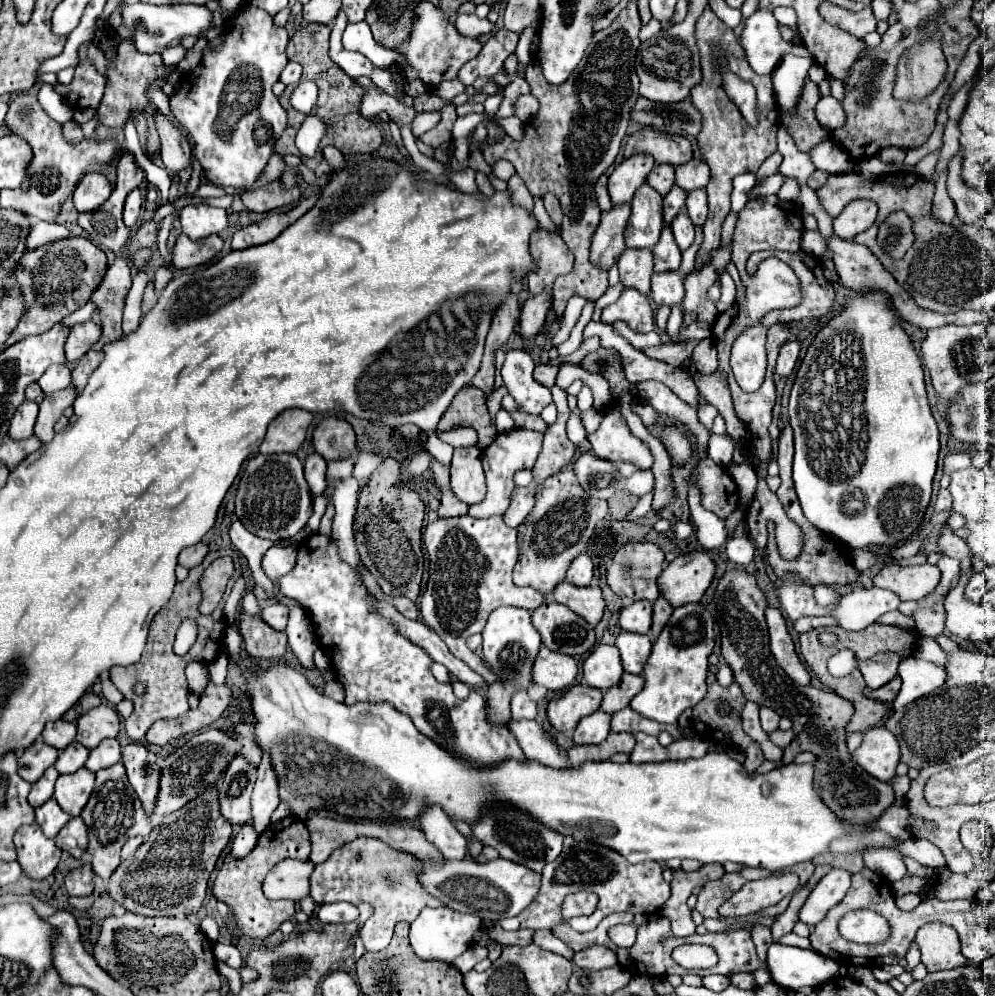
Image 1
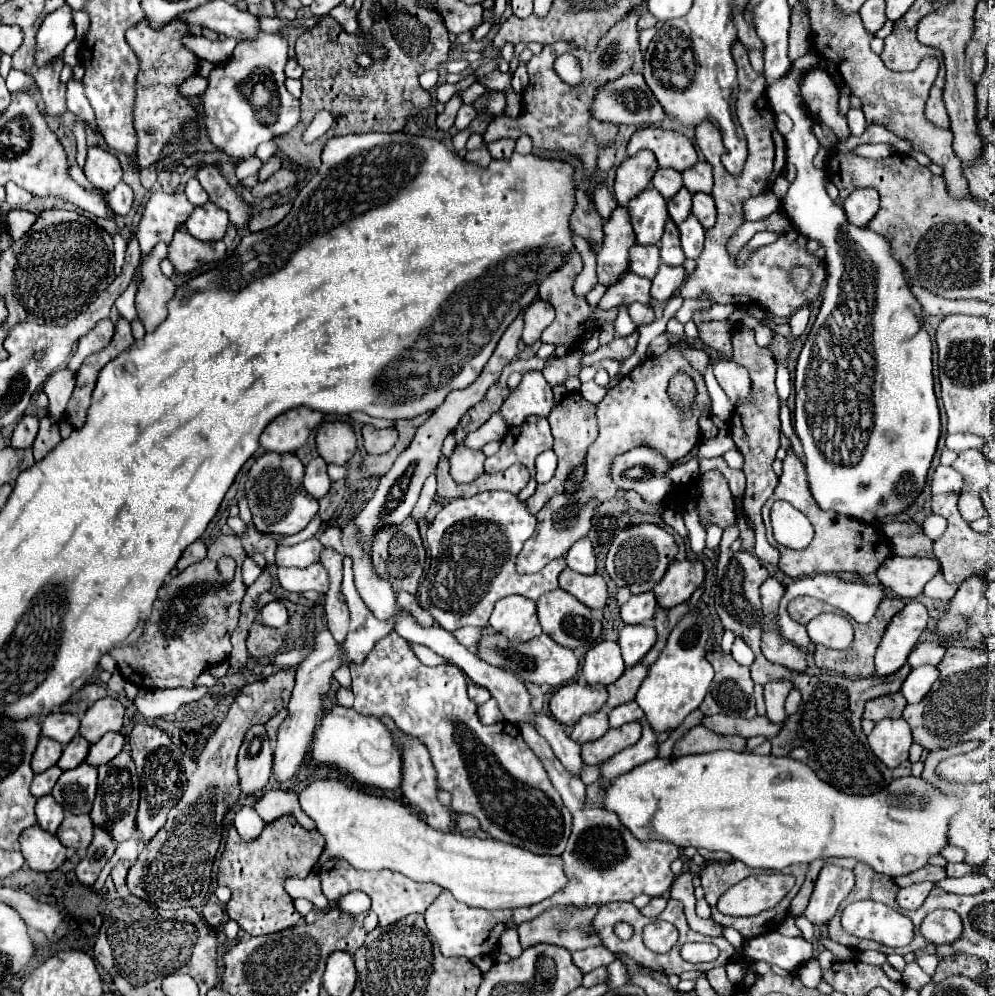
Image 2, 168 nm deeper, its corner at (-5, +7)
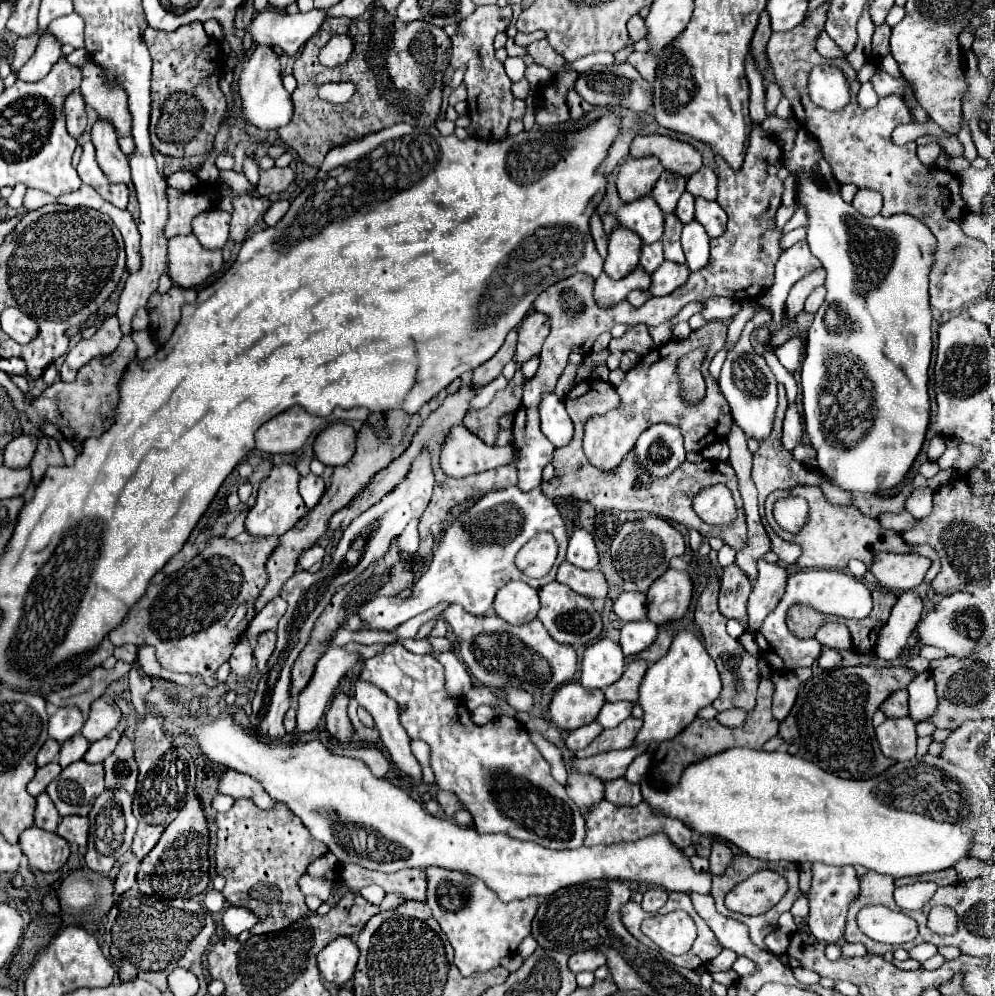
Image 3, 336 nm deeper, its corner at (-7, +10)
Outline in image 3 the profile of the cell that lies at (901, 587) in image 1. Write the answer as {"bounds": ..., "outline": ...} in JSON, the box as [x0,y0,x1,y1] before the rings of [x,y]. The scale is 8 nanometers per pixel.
{"bounds":[871,553,931,591],"outline":[[[879,553],[873,559],[871,573],[875,579],[891,591],[911,591],[919,587],[931,567],[931,561],[913,553],[895,555],[895,553]]]}

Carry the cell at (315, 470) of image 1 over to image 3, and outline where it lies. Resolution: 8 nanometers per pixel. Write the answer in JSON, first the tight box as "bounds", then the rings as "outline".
{"bounds":[299,473,325,509],"outline":[[[309,473],[309,475],[301,477],[301,481],[299,481],[299,493],[301,493],[305,505],[309,509],[313,509],[319,503],[319,499],[323,497],[323,493],[325,493],[325,483],[323,483],[323,479],[319,475]]]}

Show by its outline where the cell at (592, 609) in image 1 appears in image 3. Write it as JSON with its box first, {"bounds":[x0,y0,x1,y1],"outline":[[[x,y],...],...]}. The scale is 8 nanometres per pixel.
{"bounds":[557,561,607,599],"outline":[[[565,561],[565,563],[561,563],[561,567],[557,571],[557,581],[563,585],[569,585],[575,593],[585,595],[589,599],[597,599],[597,597],[605,599],[605,595],[607,595],[607,581],[599,569],[585,571],[585,569],[573,567],[569,561]]]}

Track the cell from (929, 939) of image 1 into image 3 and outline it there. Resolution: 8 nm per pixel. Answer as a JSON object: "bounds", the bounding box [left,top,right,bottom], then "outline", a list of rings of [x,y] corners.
{"bounds":[927,907,957,935],"outline":[[[933,907],[929,913],[927,927],[941,935],[953,935],[953,931],[957,929],[957,915],[949,907]]]}

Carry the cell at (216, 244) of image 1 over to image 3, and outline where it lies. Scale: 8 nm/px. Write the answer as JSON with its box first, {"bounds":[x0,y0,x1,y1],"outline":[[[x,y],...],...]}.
{"bounds":[169,235,223,287],"outline":[[[181,235],[169,241],[169,275],[181,287],[201,285],[223,267],[221,249],[205,249],[195,235]]]}

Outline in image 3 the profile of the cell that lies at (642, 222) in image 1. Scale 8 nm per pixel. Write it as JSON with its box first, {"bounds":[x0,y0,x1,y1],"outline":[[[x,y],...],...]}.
{"bounds":[617,195,663,243],"outline":[[[645,195],[629,205],[623,205],[617,213],[619,223],[633,229],[643,243],[655,243],[663,235],[663,211],[651,195]]]}

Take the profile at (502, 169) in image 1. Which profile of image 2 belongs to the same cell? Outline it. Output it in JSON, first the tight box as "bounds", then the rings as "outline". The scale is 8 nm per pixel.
{"bounds":[489,138,515,160],"outline":[[[511,138],[497,140],[497,142],[489,144],[489,152],[491,152],[491,156],[493,156],[495,160],[505,160],[505,158],[509,158],[509,156],[513,154],[513,150],[515,150],[515,140],[511,140]]]}

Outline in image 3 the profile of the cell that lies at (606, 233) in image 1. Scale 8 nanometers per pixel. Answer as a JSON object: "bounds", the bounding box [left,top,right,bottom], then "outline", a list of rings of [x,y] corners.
{"bounds":[605,225,641,279],"outline":[[[617,225],[609,235],[609,255],[605,259],[605,273],[611,279],[623,279],[639,265],[639,253],[641,253],[641,237],[623,227]]]}

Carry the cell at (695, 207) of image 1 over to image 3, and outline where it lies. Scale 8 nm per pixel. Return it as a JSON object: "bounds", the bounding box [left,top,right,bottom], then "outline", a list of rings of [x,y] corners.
{"bounds":[695,199,727,237],"outline":[[[695,199],[695,219],[705,227],[709,237],[719,237],[725,231],[727,215],[717,205],[717,201]]]}

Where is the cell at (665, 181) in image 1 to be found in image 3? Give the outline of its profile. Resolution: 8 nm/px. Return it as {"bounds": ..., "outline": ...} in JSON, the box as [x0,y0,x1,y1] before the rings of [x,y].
{"bounds":[651,171,687,213],"outline":[[[663,171],[661,173],[661,179],[653,187],[653,193],[651,195],[659,203],[659,207],[663,209],[663,213],[673,213],[675,211],[675,205],[677,205],[681,193],[685,191],[685,181],[687,179],[683,175],[673,175],[669,171]]]}

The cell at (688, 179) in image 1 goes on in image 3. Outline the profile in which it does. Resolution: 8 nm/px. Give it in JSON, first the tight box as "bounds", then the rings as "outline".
{"bounds":[687,167,717,199],"outline":[[[701,167],[695,175],[687,177],[687,191],[695,197],[715,199],[717,197],[717,175],[709,167]]]}

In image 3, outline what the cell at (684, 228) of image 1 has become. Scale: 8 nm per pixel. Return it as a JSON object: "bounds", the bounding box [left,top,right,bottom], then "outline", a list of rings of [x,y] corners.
{"bounds":[683,221,709,271],"outline":[[[693,221],[683,227],[683,251],[687,257],[687,267],[689,271],[699,271],[701,267],[707,265],[709,259],[709,235],[701,227],[701,223]]]}

